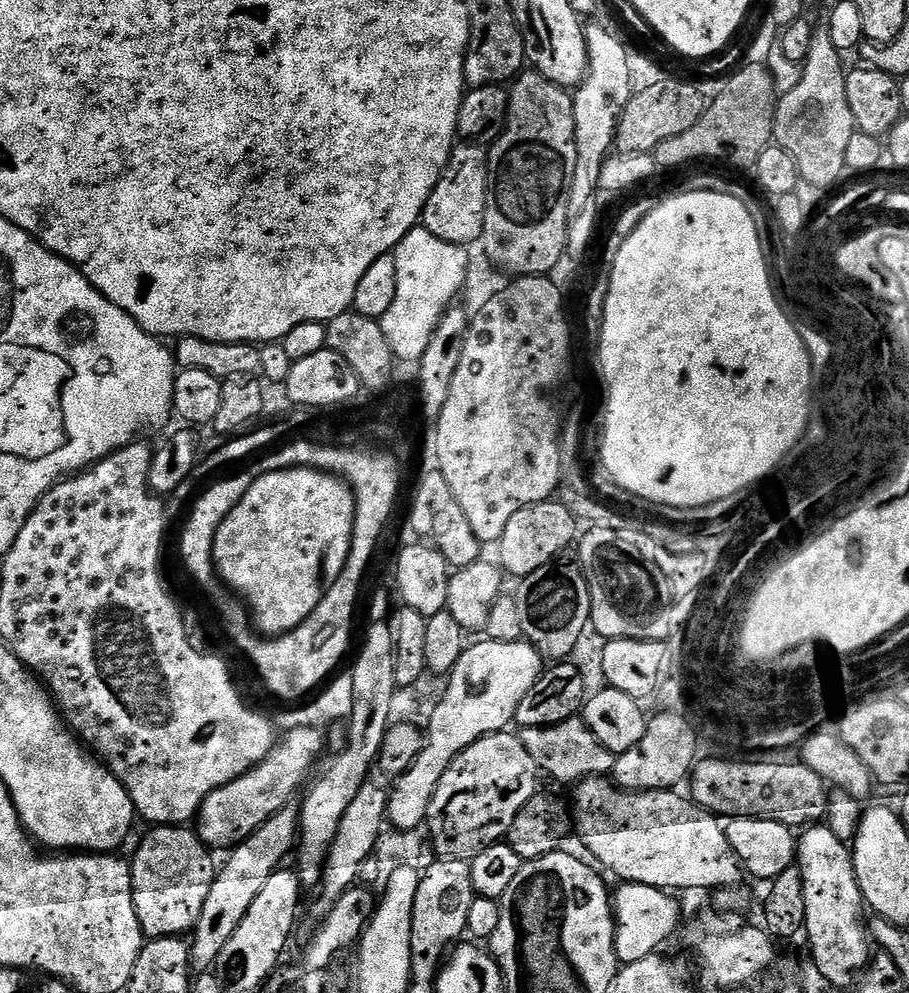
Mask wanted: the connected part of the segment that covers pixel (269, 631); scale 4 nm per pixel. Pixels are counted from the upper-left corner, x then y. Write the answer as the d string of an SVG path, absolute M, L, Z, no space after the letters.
M281 468L278 472L267 472L264 476L256 476L253 479L250 490L246 490L246 494L238 502L238 506L234 506L234 510L230 510L230 514L220 523L220 528L216 532L215 538L212 539L211 556L215 575L223 583L225 580L237 592L233 593L237 597L242 598L246 608L249 608L253 612L250 620L257 633L263 634L268 638L282 636L285 632L295 630L314 611L318 606L318 602L324 597L326 582L331 582L338 578L338 574L348 557L349 544L352 541L352 523L354 522L355 513L356 498L352 495L352 489L348 487L347 483L341 477L335 474L319 472L317 468Z

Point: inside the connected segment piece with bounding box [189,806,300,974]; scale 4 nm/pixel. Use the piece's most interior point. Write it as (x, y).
(238, 882)

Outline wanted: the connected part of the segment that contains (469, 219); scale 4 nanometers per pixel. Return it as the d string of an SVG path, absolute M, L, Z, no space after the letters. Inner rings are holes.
M460 142L448 155L448 165L438 178L434 190L424 207L422 226L434 234L434 238L442 238L442 242L450 242L461 246L472 246L484 234L484 211L486 210L486 194L488 193L488 166L485 149L472 142Z

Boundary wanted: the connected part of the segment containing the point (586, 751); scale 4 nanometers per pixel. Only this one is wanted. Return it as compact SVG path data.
M571 718L548 728L526 728L519 733L520 741L534 758L537 769L569 786L581 780L600 778L611 773L614 754L606 750L585 726L583 719Z

